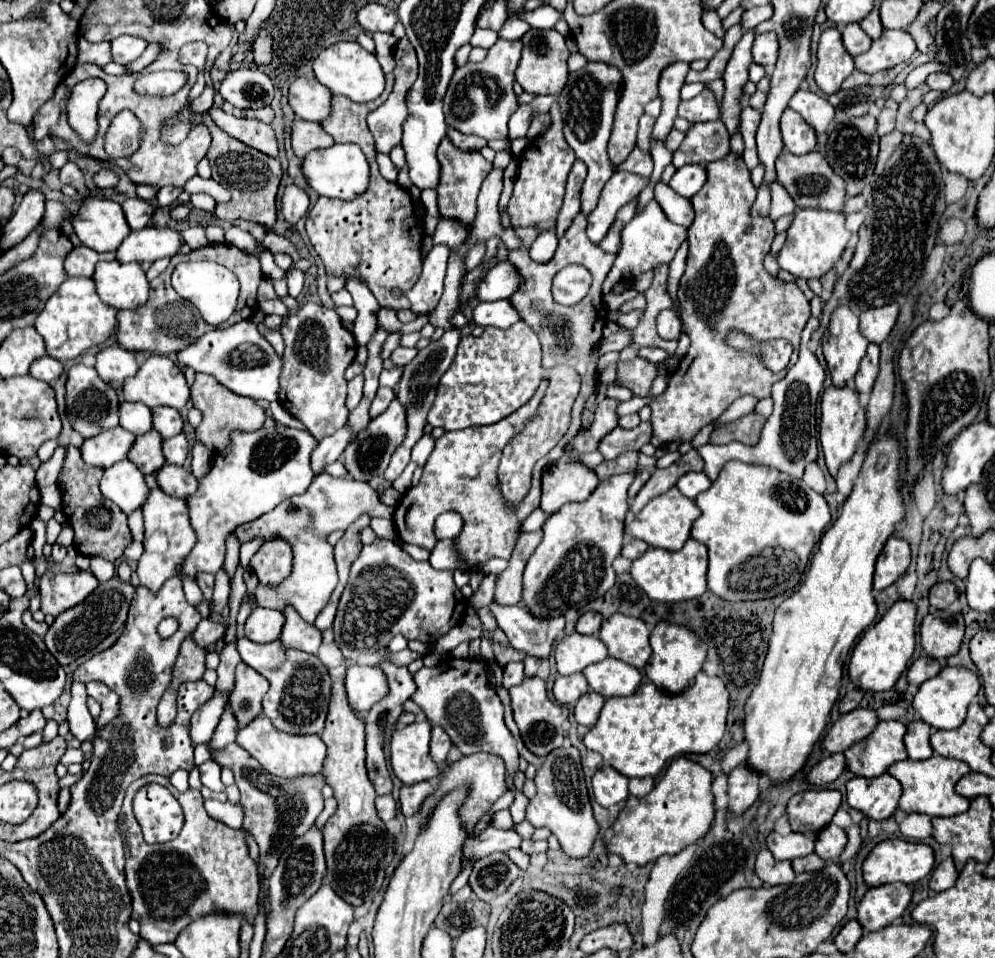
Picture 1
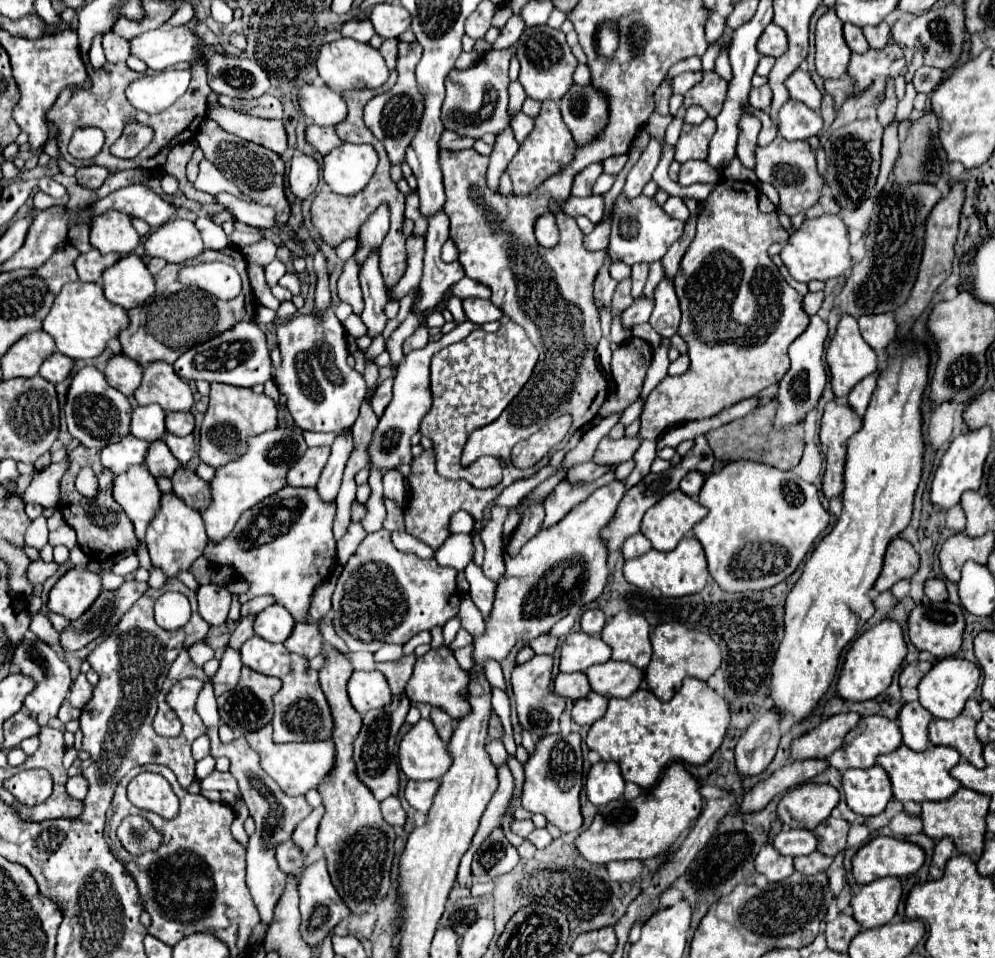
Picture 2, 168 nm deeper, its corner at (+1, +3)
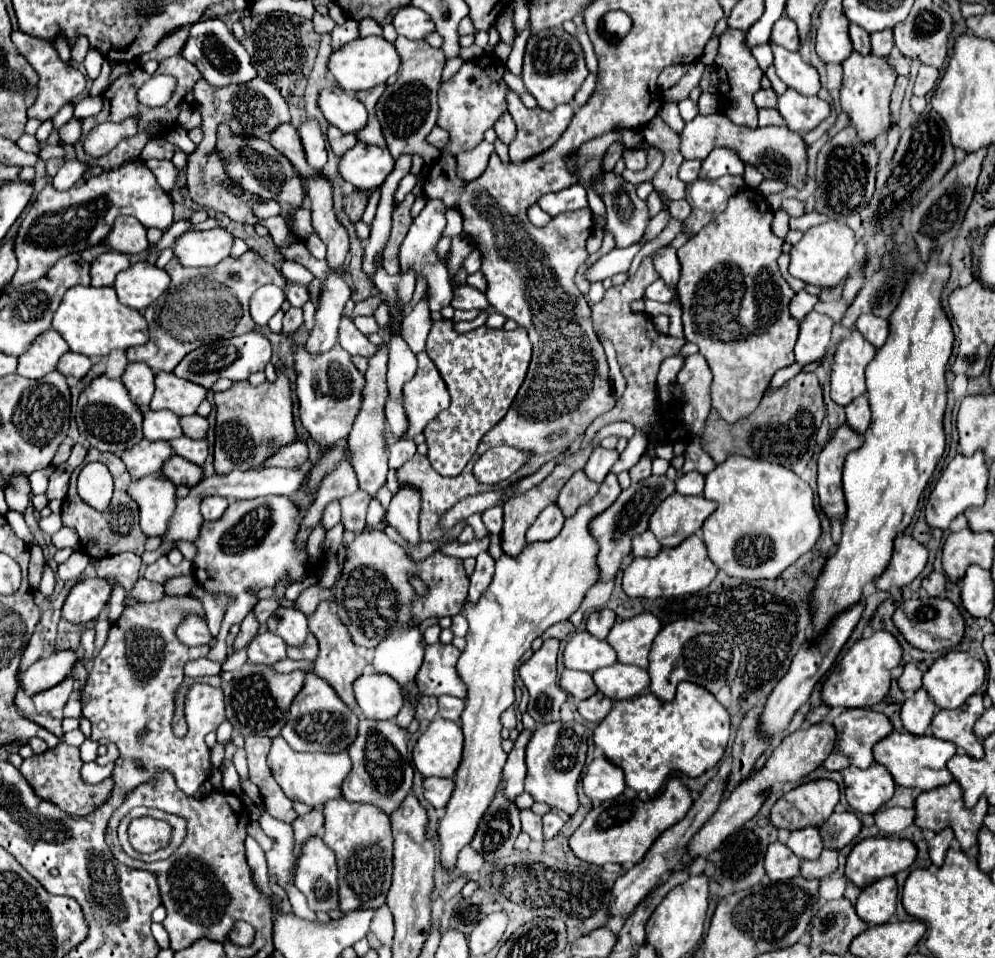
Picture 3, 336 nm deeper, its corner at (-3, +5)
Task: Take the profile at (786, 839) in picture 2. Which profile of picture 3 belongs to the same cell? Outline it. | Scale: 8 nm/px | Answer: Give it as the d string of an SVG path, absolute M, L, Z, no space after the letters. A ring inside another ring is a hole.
M802 828L802 830L790 832L788 848L802 860L816 860L824 850L822 838L816 828Z

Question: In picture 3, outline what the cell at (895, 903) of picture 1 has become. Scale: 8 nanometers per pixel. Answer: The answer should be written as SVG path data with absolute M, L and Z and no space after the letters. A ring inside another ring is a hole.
M892 876L884 880L876 880L868 888L864 888L856 902L858 916L868 924L886 924L896 912L898 886Z

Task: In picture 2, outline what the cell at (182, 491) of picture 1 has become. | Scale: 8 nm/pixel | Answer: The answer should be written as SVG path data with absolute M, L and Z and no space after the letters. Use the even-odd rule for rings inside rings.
M182 466L170 480L172 480L172 492L188 506L202 510L210 504L210 484L198 478L196 472Z

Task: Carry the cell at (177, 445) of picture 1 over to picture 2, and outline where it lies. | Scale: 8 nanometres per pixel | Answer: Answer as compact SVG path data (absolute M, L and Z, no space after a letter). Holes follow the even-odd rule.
M164 434L164 442L166 442L166 446L170 448L170 452L174 454L174 458L176 458L182 466L192 458L192 454L194 454L194 450L196 450L192 434L190 434L190 436Z

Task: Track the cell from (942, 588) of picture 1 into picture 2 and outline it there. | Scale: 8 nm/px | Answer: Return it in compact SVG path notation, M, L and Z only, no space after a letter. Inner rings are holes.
M928 578L928 580L926 580L924 594L926 594L926 596L928 596L928 600L932 600L932 602L948 600L946 584L944 584L944 580L938 580L938 578Z

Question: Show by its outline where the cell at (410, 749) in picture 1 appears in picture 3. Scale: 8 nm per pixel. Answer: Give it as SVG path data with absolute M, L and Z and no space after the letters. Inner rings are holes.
M436 718L418 738L412 752L422 776L454 776L462 760L462 728L456 722Z

